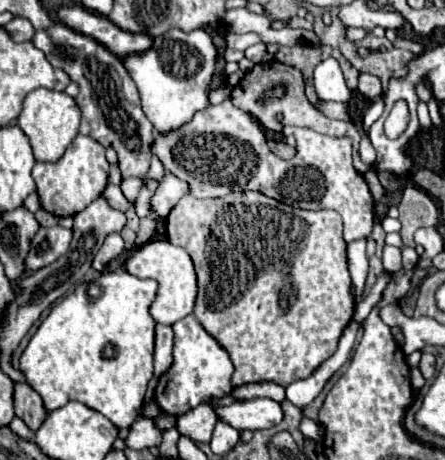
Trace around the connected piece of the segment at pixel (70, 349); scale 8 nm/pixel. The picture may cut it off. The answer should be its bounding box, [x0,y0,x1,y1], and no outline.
[21,268,157,428]

